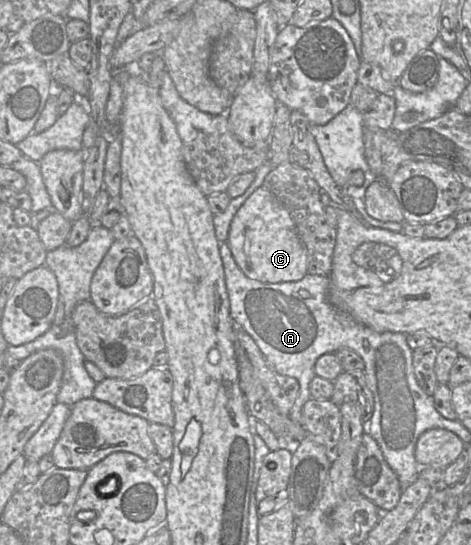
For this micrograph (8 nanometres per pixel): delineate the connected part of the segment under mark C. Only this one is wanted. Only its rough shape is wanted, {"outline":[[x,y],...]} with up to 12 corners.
{"outline":[[263,186],[226,240],[262,283],[300,281],[308,252],[288,209]]}

